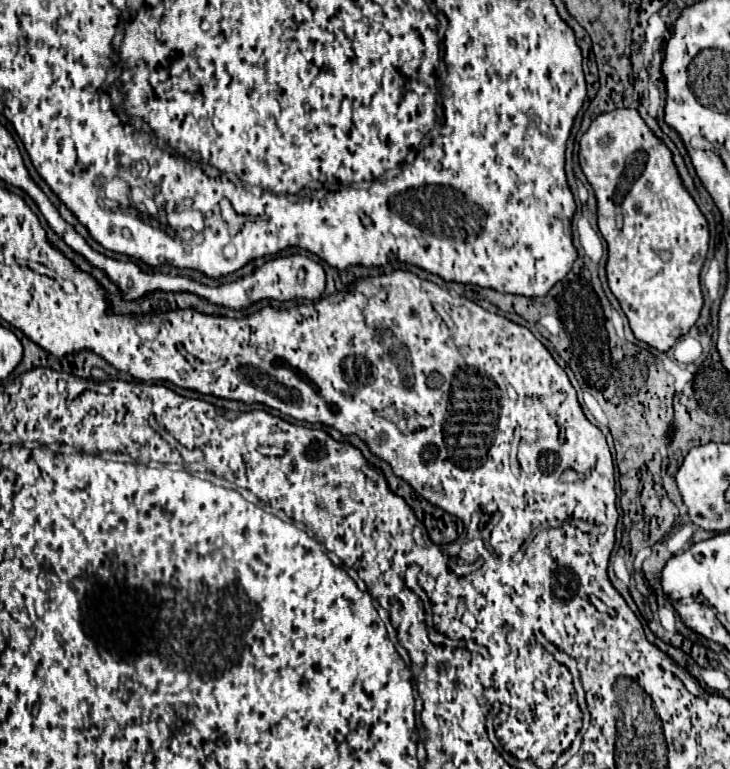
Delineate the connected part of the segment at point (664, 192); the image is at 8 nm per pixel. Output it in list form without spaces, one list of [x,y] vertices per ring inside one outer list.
[[[614,109],[610,113],[598,115],[592,121],[590,129],[580,139],[580,167],[582,167],[584,175],[588,177],[590,185],[594,187],[594,193],[596,193],[596,199],[598,199],[598,227],[600,227],[602,237],[608,243],[606,275],[608,275],[608,283],[612,283],[610,291],[620,301],[620,307],[622,307],[622,311],[626,313],[628,319],[640,319],[640,323],[630,323],[636,339],[648,343],[650,347],[654,347],[658,351],[668,351],[676,343],[676,339],[682,337],[682,335],[686,335],[690,331],[690,327],[698,321],[700,309],[704,305],[702,291],[700,291],[700,271],[702,271],[704,259],[706,259],[706,253],[708,253],[708,237],[710,237],[710,233],[708,233],[708,221],[702,215],[702,211],[698,209],[698,205],[692,199],[692,195],[688,193],[688,189],[684,187],[684,183],[680,179],[680,173],[678,173],[676,165],[674,165],[672,151],[652,133],[652,129],[646,125],[646,121],[642,119],[642,115],[636,109]]]

